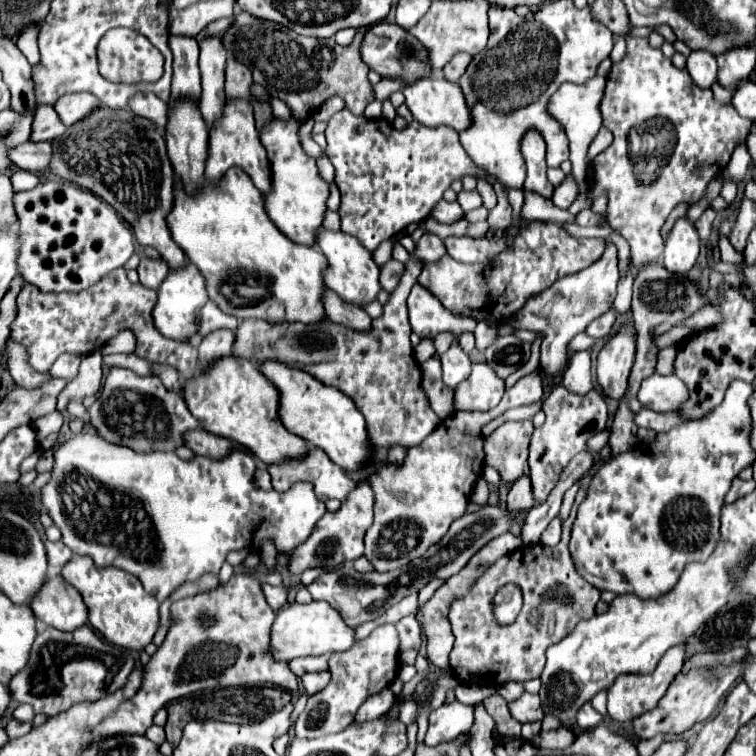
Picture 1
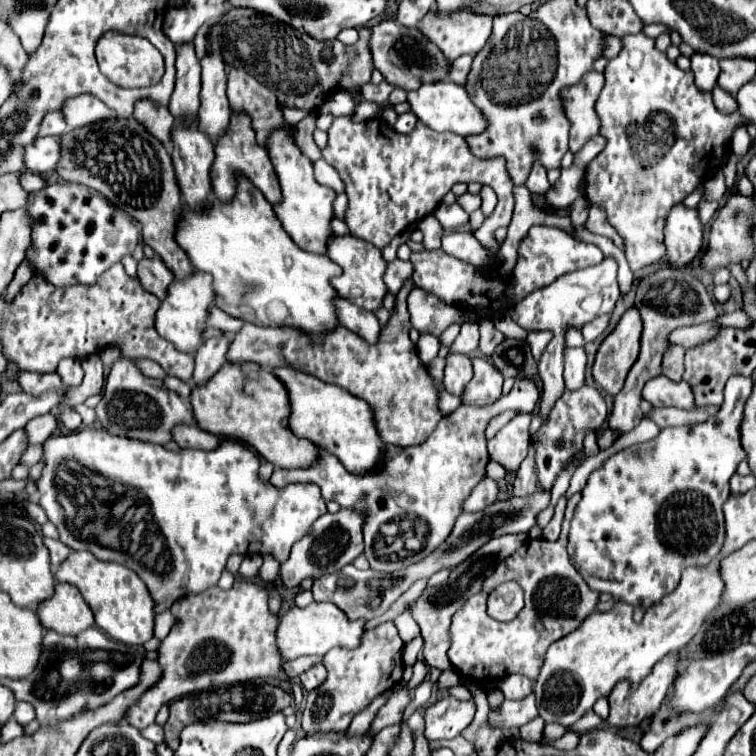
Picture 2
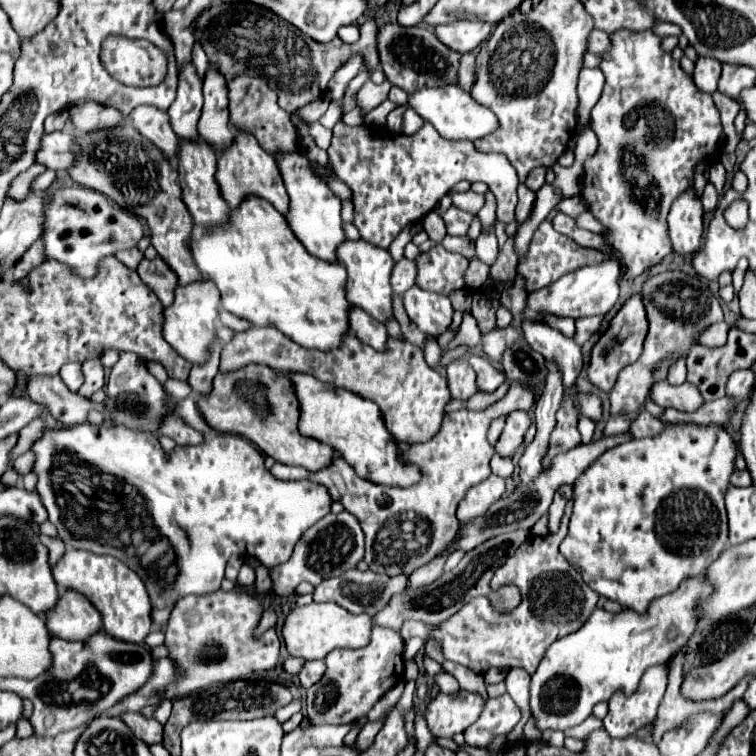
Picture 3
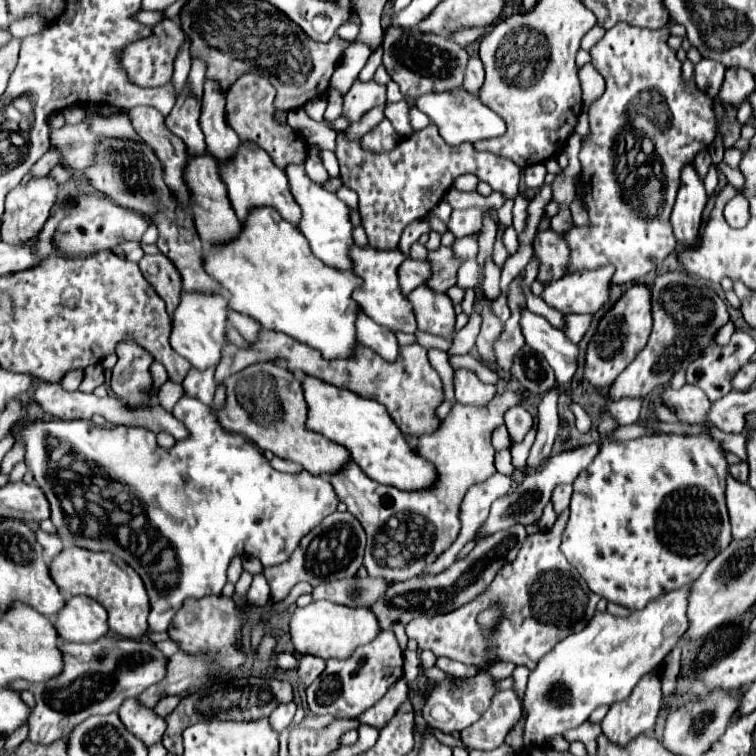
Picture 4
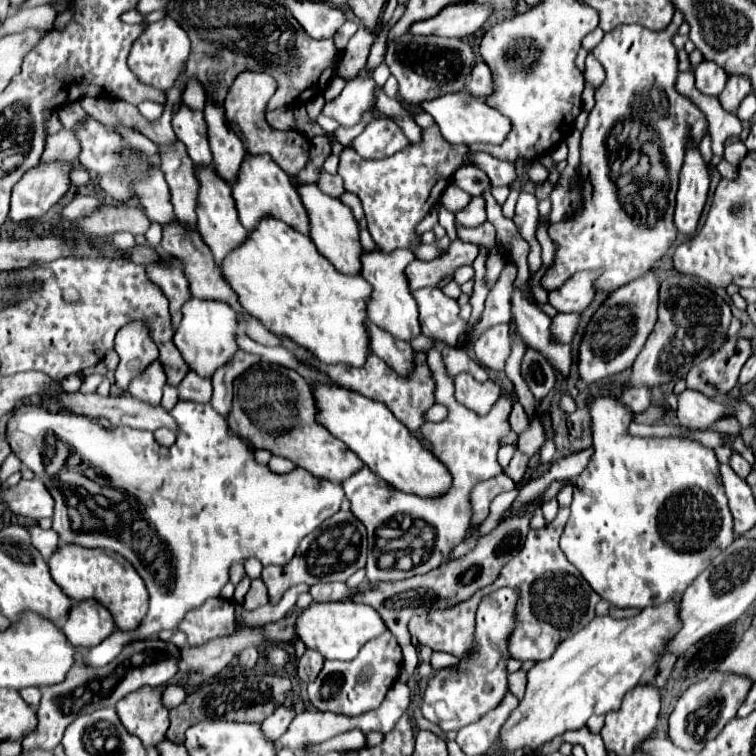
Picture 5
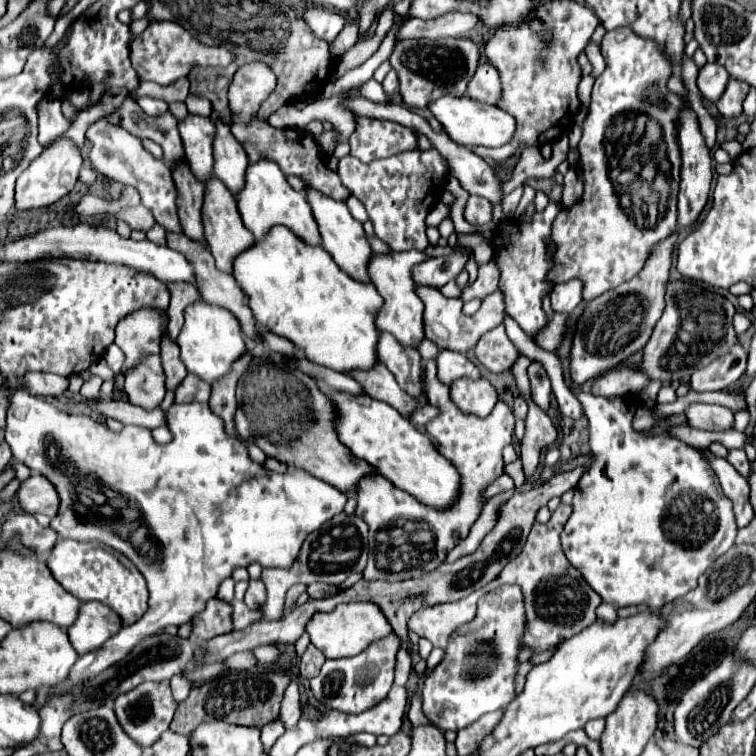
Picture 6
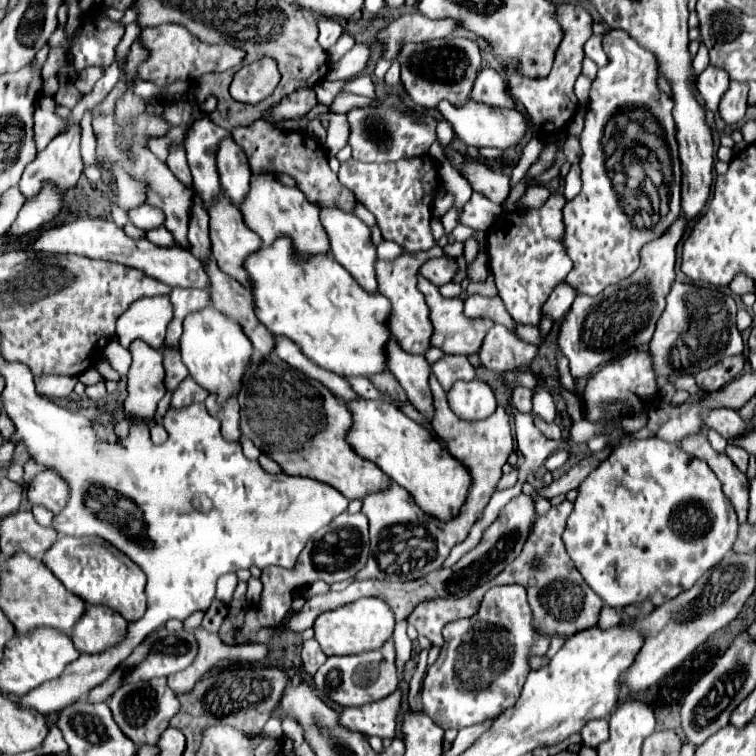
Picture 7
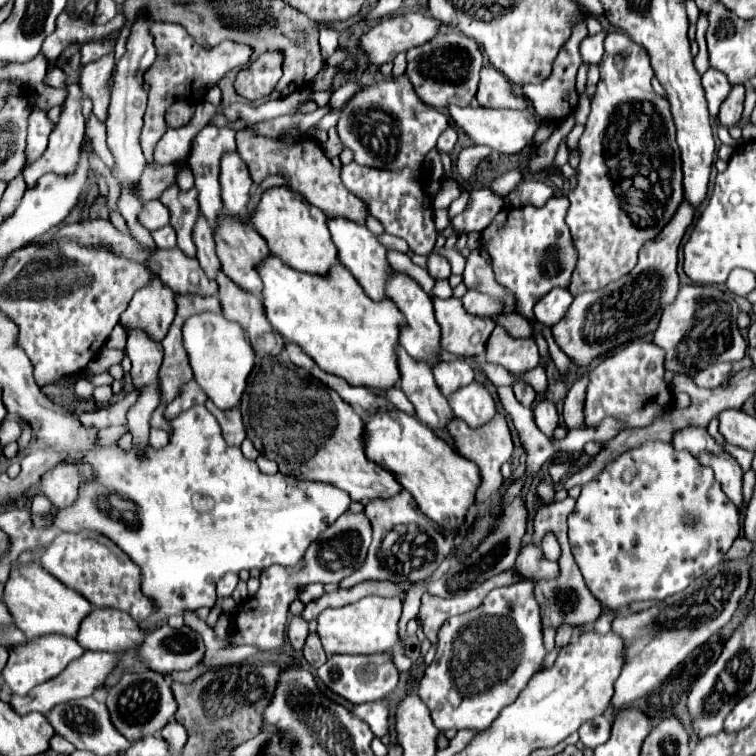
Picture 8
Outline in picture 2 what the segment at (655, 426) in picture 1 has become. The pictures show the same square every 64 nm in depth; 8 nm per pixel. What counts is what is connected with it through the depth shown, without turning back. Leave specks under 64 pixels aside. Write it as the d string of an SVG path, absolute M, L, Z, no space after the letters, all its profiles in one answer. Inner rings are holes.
M654 408L644 414L644 418L652 420L658 424L658 428L666 426L684 426L684 424L694 424L694 422L704 422L708 416L712 416L718 408L702 408L702 410L680 410L680 408Z

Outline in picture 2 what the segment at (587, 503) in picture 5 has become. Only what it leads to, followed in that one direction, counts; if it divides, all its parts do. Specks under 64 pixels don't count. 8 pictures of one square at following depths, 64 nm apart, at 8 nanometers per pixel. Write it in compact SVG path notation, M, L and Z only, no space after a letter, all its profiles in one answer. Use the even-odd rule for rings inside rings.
M732 376L726 384L724 390L724 402L720 406L720 410L710 416L706 422L702 424L692 424L692 426L680 426L680 428L664 428L654 440L648 440L644 444L638 446L630 446L620 450L618 454L610 456L602 468L594 470L582 490L582 500L576 506L574 512L574 520L570 526L570 536L568 536L568 554L570 560L574 564L574 568L580 572L580 576L584 578L584 582L596 590L596 592L608 592L612 594L616 600L628 602L636 608L636 612L642 614L644 608L656 604L662 596L670 594L678 582L680 582L680 574L684 572L684 568L688 566L706 566L720 550L722 542L724 542L724 516L722 516L722 504L726 502L726 498L730 496L730 478L736 474L736 468L742 460L746 460L742 442L740 442L740 422L744 420L744 404L748 400L748 396L752 394L752 378L744 378L744 376Z

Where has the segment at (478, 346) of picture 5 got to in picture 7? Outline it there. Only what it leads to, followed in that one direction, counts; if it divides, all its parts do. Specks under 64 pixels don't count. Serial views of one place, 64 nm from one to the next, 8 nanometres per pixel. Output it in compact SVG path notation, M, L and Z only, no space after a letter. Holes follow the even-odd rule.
M492 326L478 352L481 364L492 371L495 371L495 368L512 370L530 364L534 354L536 354L536 346L516 338L504 326Z

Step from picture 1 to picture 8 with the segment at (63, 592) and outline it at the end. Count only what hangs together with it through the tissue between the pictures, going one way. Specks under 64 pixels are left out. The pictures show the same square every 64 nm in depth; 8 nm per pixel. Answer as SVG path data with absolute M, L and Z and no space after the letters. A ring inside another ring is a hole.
M96 608L80 624L80 634L76 642L84 650L106 650L124 652L136 650L146 636L138 624L124 612L112 608Z

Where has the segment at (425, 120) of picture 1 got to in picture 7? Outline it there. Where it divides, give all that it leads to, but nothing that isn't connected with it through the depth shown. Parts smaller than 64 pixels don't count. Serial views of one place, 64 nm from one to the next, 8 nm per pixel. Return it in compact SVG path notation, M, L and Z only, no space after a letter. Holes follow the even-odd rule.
M468 100L460 106L456 106L452 102L440 102L436 106L436 110L442 114L442 118L446 122L450 122L456 138L460 138L466 146L474 146L474 148L482 148L482 146L500 148L500 150L514 148L530 128L530 124L526 122L526 118L520 112L510 110L510 108L496 108L496 106L480 104L474 100Z

